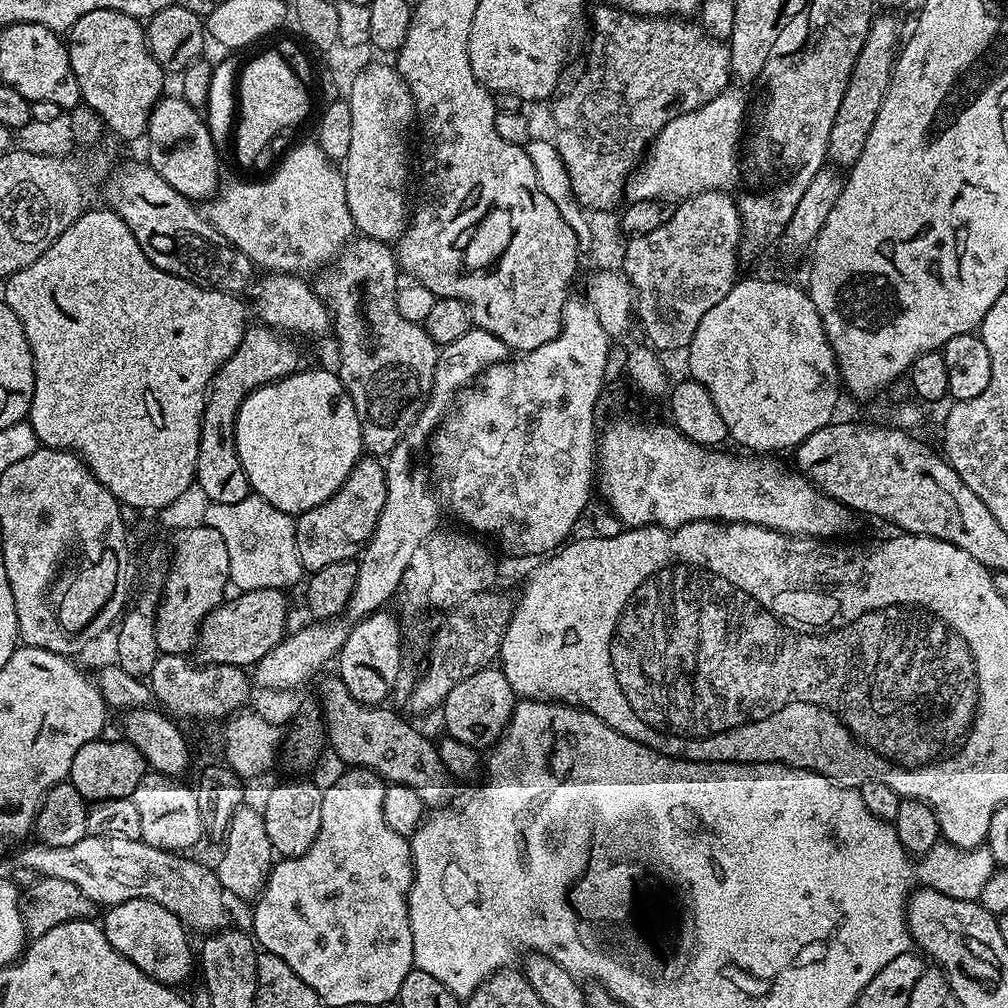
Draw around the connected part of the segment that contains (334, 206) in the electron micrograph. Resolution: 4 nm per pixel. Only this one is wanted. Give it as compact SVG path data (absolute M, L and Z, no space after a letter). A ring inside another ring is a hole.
M315 142L309 144L300 144L297 148L292 148L284 156L284 161L273 170L272 176L268 176L265 180L256 180L253 184L228 184L217 191L214 199L207 205L206 219L218 229L228 241L233 244L242 254L246 254L246 258L252 260L253 265L257 269L267 270L268 272L291 272L293 274L309 274L315 273L317 270L323 269L329 262L335 261L336 257L344 251L346 245L353 239L354 225L350 216L350 206L346 204L346 182L344 181L344 173L339 167L321 150L320 145Z

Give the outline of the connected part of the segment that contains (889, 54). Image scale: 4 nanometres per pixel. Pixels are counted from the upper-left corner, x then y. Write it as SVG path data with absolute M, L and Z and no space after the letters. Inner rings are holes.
M873 15L872 25L866 34L866 42L858 54L858 62L854 62L846 94L842 94L842 106L838 106L838 118L834 118L834 127L830 130L828 160L844 170L851 168L854 162L858 162L858 154L862 154L862 146L866 146L866 138L874 126L874 118L878 118L882 98L886 98L886 90L892 81L892 70L902 35L900 36L899 22L892 17L895 15L884 15L888 16Z

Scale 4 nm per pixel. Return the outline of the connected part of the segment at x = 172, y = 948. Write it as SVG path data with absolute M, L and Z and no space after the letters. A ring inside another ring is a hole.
M130 898L130 902L111 905L105 912L108 913L102 919L102 927L106 942L122 958L130 958L138 970L160 984L181 986L187 982L188 975L194 972L194 944L192 948L184 924L166 906L146 898Z

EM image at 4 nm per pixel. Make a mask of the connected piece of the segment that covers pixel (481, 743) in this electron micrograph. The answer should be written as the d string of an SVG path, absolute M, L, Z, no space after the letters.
M496 666L483 668L478 670L478 674L470 674L470 678L462 678L462 682L458 682L458 686L454 686L450 694L446 694L442 705L444 732L477 750L491 749L508 729L517 703L516 691L512 689L510 682L506 682L506 674Z

